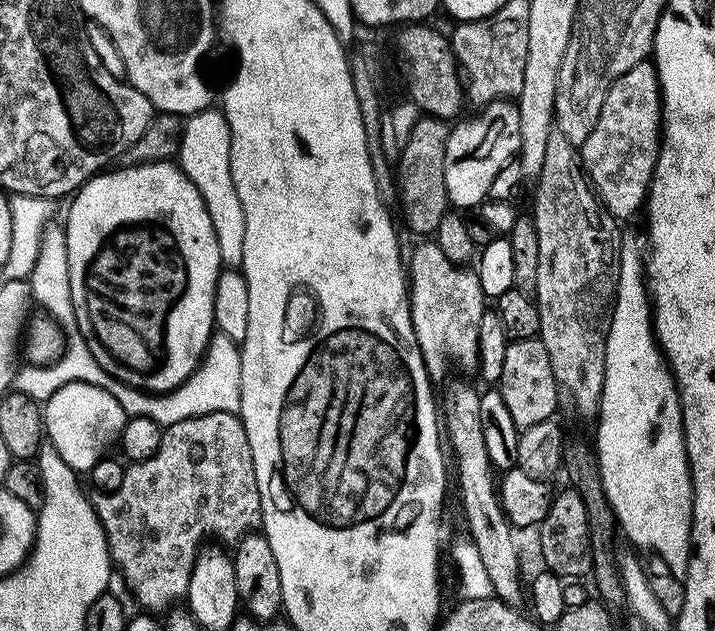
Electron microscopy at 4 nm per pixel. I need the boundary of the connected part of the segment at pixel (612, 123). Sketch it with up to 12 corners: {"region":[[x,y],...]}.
{"region":[[651,59],[626,70],[579,145],[604,209],[645,207],[662,105]]}

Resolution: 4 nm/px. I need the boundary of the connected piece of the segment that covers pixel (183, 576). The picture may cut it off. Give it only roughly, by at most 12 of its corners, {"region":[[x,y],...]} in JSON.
{"region":[[235,412],[167,425],[91,497],[148,614],[188,595],[207,536],[261,527]]}

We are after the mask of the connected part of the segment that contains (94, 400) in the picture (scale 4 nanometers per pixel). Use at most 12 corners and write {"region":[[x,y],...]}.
{"region":[[79,380],[43,401],[45,429],[91,458],[125,414],[107,387]]}

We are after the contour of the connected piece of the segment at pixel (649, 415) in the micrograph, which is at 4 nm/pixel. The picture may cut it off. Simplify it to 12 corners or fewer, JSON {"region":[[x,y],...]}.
{"region":[[632,240],[594,451],[632,544],[688,575],[680,389]]}

